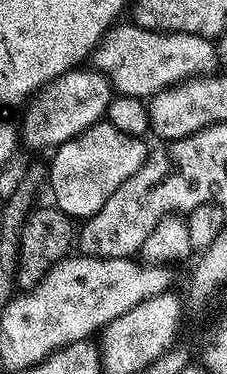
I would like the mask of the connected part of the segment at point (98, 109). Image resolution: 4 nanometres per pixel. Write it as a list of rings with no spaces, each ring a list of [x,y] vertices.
[[[89,67],[71,69],[28,98],[21,125],[19,121],[20,140],[29,149],[47,148],[46,150],[61,145],[64,141],[70,141],[105,117],[107,107],[114,96],[113,86],[102,73]]]

